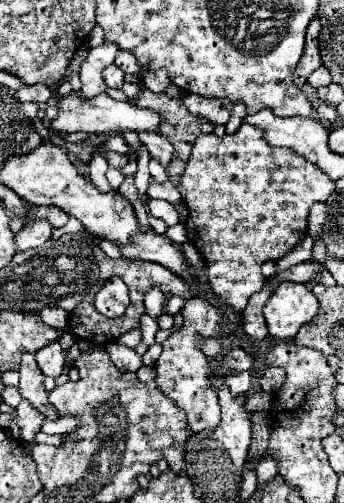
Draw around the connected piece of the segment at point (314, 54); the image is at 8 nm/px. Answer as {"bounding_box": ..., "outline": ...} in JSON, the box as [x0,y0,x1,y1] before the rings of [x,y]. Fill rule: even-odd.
{"bounding_box":[295,18,321,86],"outline":[[[317,18],[311,20],[307,28],[307,38],[305,38],[305,54],[295,70],[295,84],[303,86],[307,82],[307,76],[321,66],[321,52],[319,52],[319,32],[321,32],[321,22]]]}

